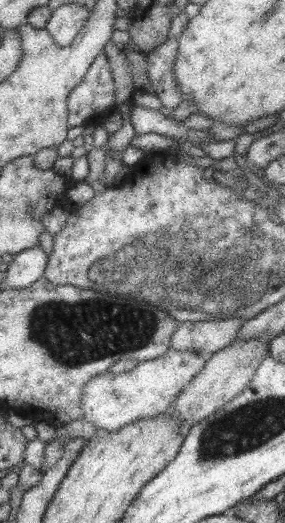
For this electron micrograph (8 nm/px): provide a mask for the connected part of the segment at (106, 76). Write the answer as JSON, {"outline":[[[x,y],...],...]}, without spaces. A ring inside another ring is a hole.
{"outline":[[[104,51],[93,60],[81,83],[78,83],[68,96],[70,128],[77,125],[103,124],[113,109],[121,108],[116,103],[114,78]]]}

